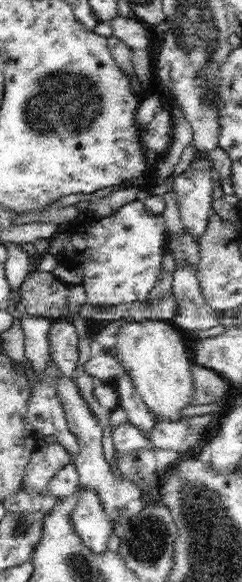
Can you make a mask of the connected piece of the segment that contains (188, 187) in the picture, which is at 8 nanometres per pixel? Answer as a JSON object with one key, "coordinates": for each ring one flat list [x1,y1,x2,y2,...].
{"coordinates":[[197,159,185,174,176,176,171,185,171,190,177,194,176,204,183,228,197,244,206,231,207,216,212,209,211,186,214,177,211,165]]}

